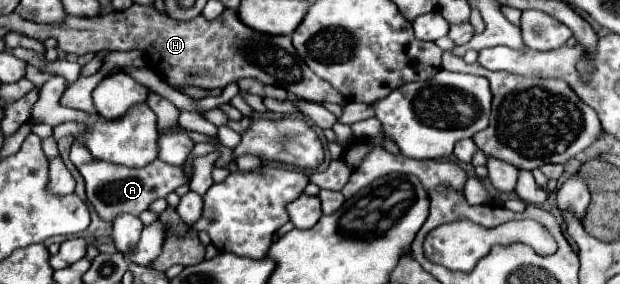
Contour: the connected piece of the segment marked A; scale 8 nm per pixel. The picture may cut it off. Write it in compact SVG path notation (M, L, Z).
M81 141L73 143L71 161L85 179L87 199L91 201L91 205L95 207L99 217L105 221L113 221L113 217L117 213L139 215L155 199L167 197L177 187L189 183L189 177L185 175L183 165L169 165L161 159L155 159L145 167L125 167L125 165L117 165L117 163L109 163L109 161L99 161L89 153L89 149Z

